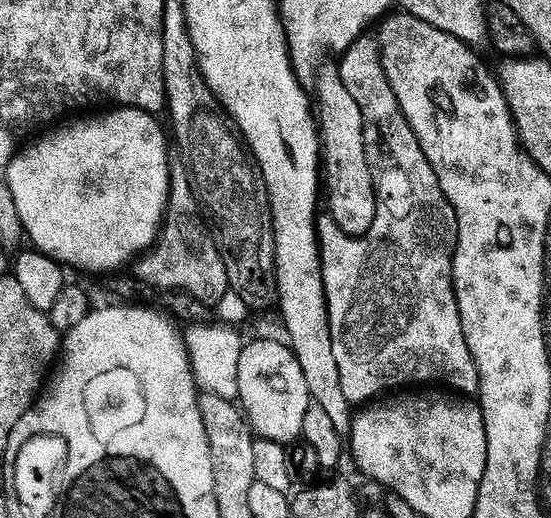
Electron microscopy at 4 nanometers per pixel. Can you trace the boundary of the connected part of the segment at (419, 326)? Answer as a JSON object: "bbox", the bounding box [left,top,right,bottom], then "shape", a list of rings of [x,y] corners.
{"bbox":[316,34,477,406],"shape":[[[363,34],[352,41],[341,53],[338,73],[348,94],[360,106],[366,161],[376,198],[376,214],[363,236],[349,236],[328,214],[319,215],[316,220],[318,267],[322,269],[332,354],[336,358],[336,370],[340,370],[340,390],[344,390],[344,398],[348,398],[351,406],[365,405],[403,386],[445,386],[458,394],[477,393],[476,362],[472,362],[468,342],[464,342],[452,278],[458,237],[456,214],[444,206],[436,174],[423,160],[420,142],[416,142],[416,134],[412,134],[396,102],[396,94],[392,94],[392,86],[388,86],[377,39]]]}

